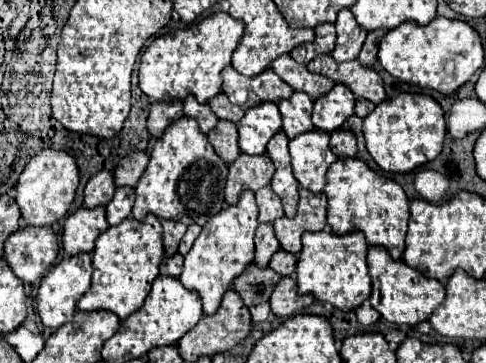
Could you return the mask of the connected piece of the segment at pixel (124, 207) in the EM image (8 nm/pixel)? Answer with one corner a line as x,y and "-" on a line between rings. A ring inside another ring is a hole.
118,187
112,201
106,205
106,219
110,225
118,225
130,217
134,205
134,189
132,187

